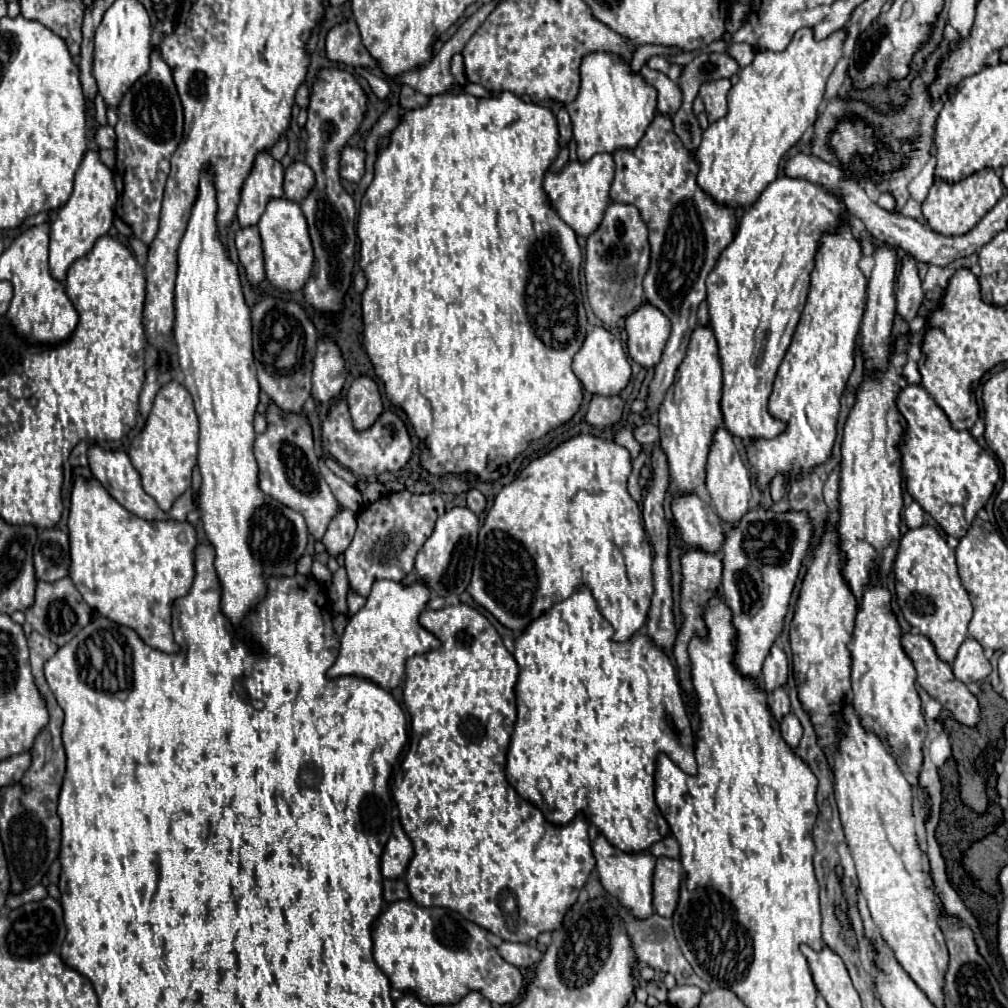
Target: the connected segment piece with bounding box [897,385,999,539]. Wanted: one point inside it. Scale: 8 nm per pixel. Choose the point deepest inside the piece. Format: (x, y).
(948, 474)

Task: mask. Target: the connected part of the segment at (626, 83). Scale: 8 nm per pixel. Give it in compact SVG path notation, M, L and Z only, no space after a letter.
M591 53L581 63L581 89L573 103L567 105L581 163L597 153L615 153L617 149L633 149L645 135L649 121L655 117L657 91L647 85L641 75L631 75L627 63L611 53Z

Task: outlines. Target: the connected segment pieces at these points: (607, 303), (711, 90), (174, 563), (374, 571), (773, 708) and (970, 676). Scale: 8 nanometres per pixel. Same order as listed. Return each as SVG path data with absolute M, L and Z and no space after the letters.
M611 203L599 229L587 239L585 281L589 305L607 329L615 329L623 317L629 317L645 299L643 279L649 269L649 229L641 221L635 205Z
M729 79L713 81L713 83L703 83L701 85L701 97L705 101L705 111L709 113L707 119L709 123L725 117L727 113L727 93L729 93Z
M75 479L69 509L69 541L71 541L71 569L69 575L87 601L87 605L111 621L133 629L149 647L163 653L177 653L171 631L171 605L175 599L189 593L195 579L195 529L185 521L145 521L121 507L97 479Z
M409 491L387 493L379 501L367 505L357 515L357 531L355 537L345 551L345 569L349 577L349 587L367 597L373 581L391 579L401 581L411 569L417 551L433 533L433 525L437 517L445 511L445 503L439 495L415 495Z
M779 687L779 689L775 689L773 693L767 693L767 701L769 701L769 711L771 711L773 719L775 719L777 723L781 723L781 719L791 711L787 691L785 691L783 687Z
M965 639L953 663L953 673L959 681L981 681L991 673L991 663L983 655L983 647L975 639Z

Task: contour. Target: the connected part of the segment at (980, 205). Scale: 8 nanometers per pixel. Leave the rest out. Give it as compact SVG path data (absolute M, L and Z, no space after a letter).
M981 169L957 183L947 183L943 179L935 179L929 189L927 199L923 201L923 217L927 219L929 227L941 235L961 235L973 229L979 219L993 209L993 205L1003 195L1003 183L993 169Z

